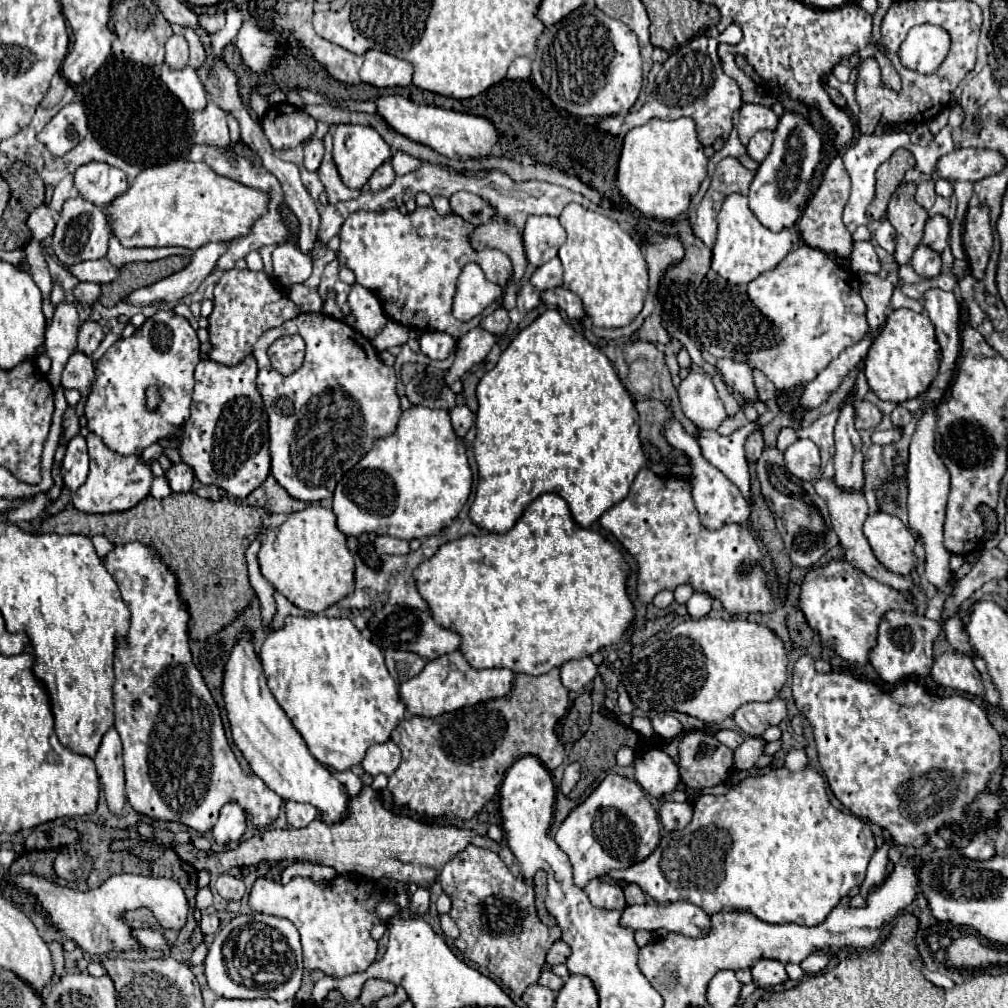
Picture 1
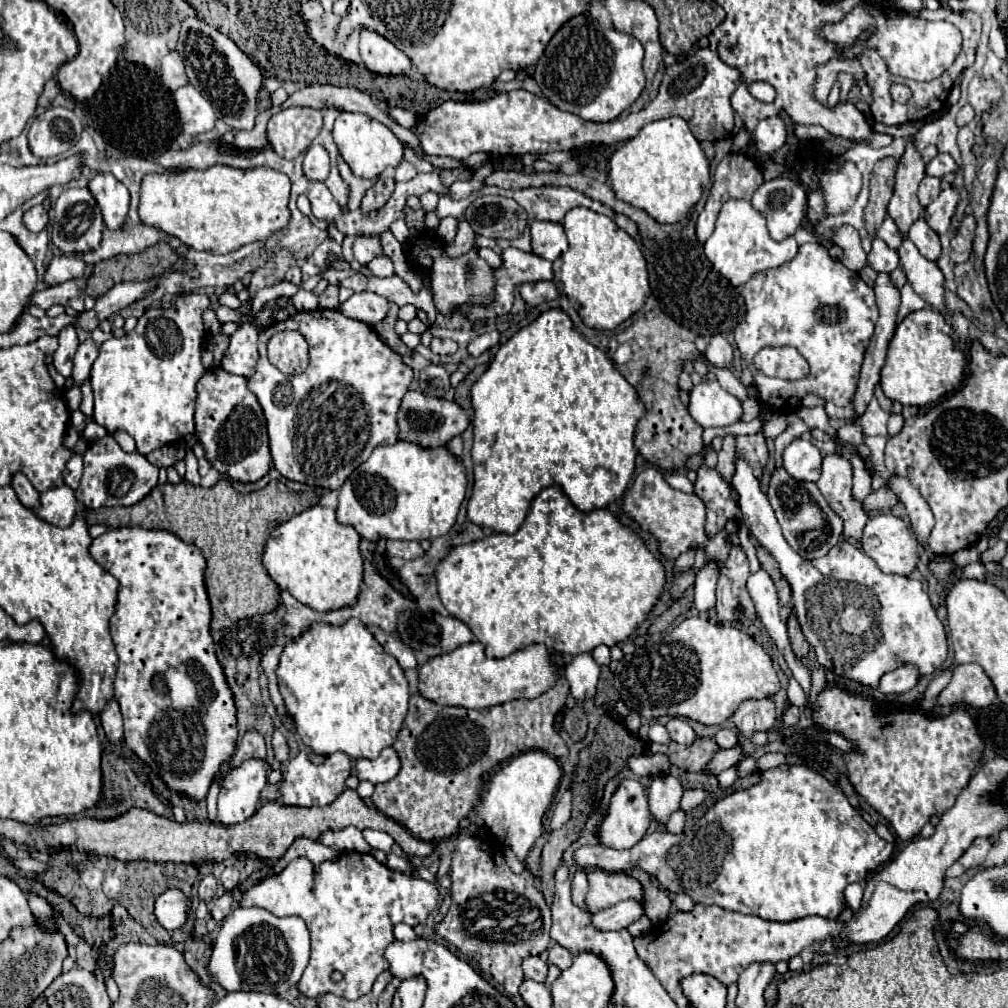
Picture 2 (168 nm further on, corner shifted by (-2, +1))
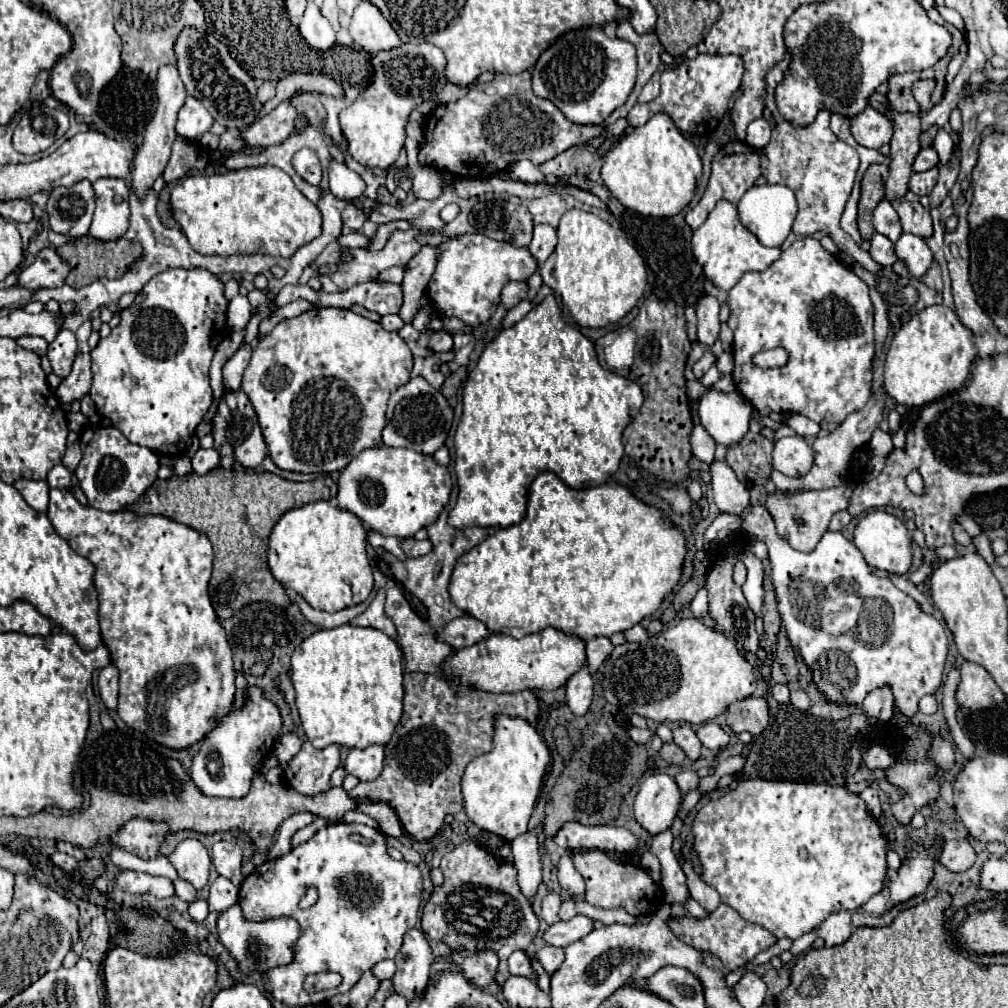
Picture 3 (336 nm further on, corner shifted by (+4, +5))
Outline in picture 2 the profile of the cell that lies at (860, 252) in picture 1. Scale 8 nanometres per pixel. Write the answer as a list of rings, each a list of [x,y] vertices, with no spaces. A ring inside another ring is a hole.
[[[873,238],[871,252],[867,254],[867,264],[875,272],[893,272],[899,266],[899,256],[881,238]]]

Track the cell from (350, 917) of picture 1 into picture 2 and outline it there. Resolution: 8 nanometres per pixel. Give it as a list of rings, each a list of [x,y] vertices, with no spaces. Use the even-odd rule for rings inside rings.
[[[359,852],[343,854],[341,858],[333,862],[323,862],[319,872],[315,872],[313,864],[307,858],[295,858],[295,860],[305,860],[305,866],[301,862],[291,862],[281,874],[275,874],[251,886],[249,890],[243,892],[241,906],[259,906],[273,912],[275,916],[303,918],[311,934],[311,960],[297,988],[311,998],[333,992],[347,1000],[357,1000],[359,996],[365,996],[367,992],[371,992],[375,978],[383,970],[387,970],[383,952],[395,940],[391,926],[399,922],[405,922],[411,926],[425,922],[425,918],[437,908],[437,900],[439,900],[437,886],[433,882],[425,882],[419,878],[409,878],[399,872],[393,872],[385,864],[379,864],[371,854],[359,854]],[[333,970],[339,970],[343,974],[341,982],[331,982],[329,976]]]

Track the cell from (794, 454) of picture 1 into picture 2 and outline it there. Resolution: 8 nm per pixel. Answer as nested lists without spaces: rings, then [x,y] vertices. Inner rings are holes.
[[[797,438],[783,452],[783,468],[795,480],[817,482],[821,476],[821,452],[813,442]]]

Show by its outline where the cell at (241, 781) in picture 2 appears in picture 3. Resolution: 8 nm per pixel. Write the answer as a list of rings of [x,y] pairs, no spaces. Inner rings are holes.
[[[247,686],[241,706],[231,706],[231,712],[211,720],[211,730],[199,740],[199,750],[193,756],[191,778],[197,788],[211,798],[243,798],[251,788],[251,778],[281,732],[283,720],[275,702],[263,696],[257,686]]]

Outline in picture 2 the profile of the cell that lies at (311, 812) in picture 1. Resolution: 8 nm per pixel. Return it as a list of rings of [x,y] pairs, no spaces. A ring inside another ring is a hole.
[[[299,752],[287,768],[287,774],[283,778],[281,784],[281,802],[289,804],[289,806],[303,806],[303,808],[311,808],[311,806],[325,806],[329,802],[333,802],[343,790],[345,790],[345,780],[351,774],[351,760],[347,754],[343,752],[335,752],[331,756],[327,756],[325,764],[315,766],[307,760],[307,752]]]

